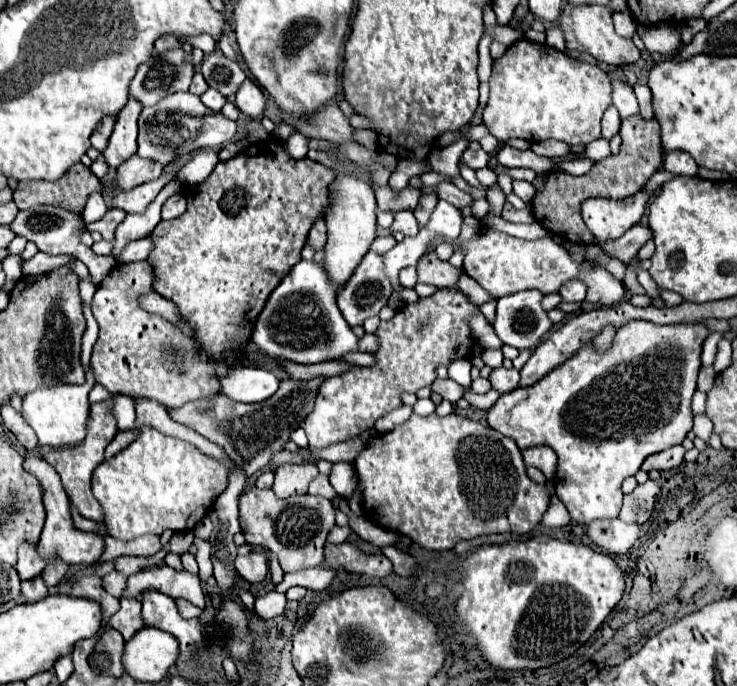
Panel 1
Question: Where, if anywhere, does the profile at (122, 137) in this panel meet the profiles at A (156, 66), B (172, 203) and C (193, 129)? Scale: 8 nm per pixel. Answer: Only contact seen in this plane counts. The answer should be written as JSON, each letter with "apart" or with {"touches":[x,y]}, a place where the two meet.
{"A":{"touches":[137,101]},"B":"apart","C":{"touches":[138,130]}}

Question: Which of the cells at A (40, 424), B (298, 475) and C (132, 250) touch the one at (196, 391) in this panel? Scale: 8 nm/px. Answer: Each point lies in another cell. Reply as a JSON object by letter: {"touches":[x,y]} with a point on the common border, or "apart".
{"A":{"touches":[93,372]},"B":"apart","C":{"touches":[132,262]}}

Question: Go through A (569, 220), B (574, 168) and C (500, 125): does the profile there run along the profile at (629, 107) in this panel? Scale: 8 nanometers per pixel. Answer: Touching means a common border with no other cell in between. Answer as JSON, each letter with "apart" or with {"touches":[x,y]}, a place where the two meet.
{"A":{"touches":[629,116]},"B":"apart","C":{"touches":[612,93]}}

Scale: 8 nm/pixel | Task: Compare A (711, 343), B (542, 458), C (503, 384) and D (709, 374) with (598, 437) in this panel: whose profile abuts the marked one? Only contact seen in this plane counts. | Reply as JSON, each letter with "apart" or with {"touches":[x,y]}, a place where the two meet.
{"A":{"touches":[701,349]},"B":{"touches":[551,449]},"C":{"touches":[510,391]},"D":{"touches":[697,378]}}

